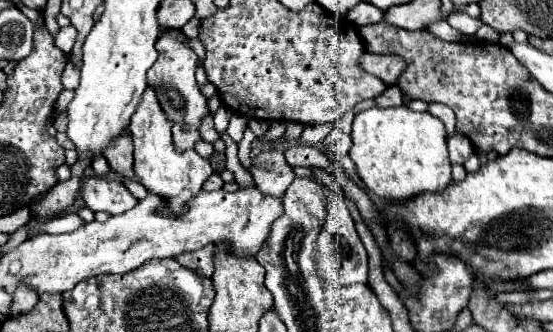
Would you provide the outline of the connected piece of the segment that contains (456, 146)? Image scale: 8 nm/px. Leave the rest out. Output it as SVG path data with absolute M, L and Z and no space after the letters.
M461 132L451 134L447 138L447 146L449 146L449 160L451 160L451 164L463 164L473 154L471 140L465 134L461 134Z

